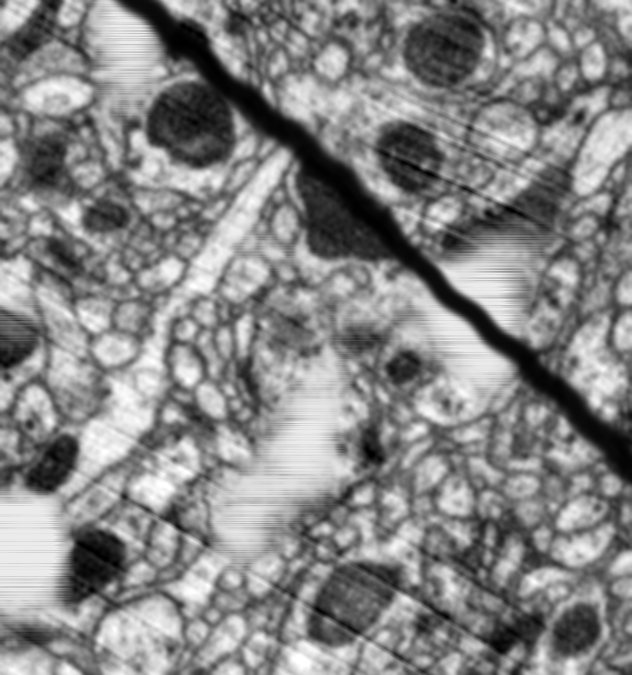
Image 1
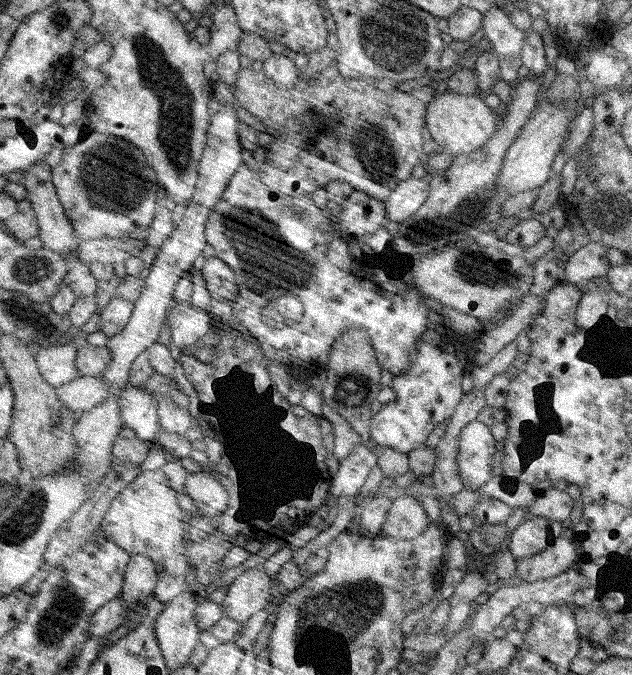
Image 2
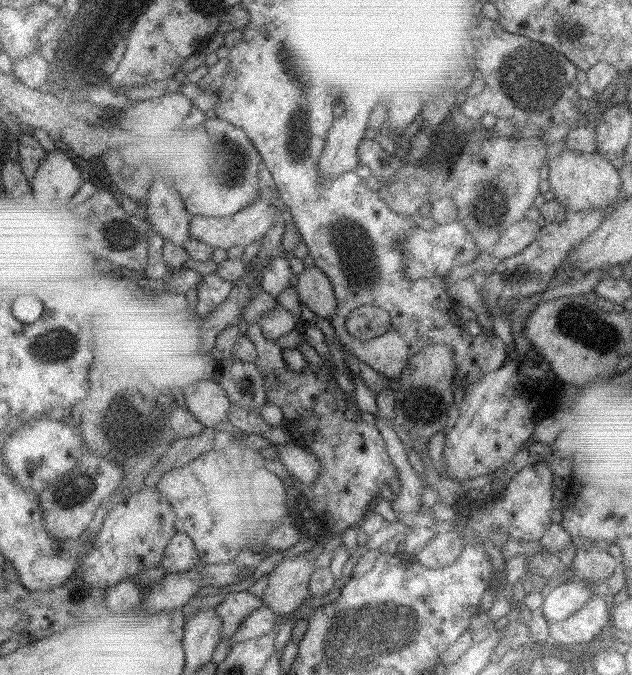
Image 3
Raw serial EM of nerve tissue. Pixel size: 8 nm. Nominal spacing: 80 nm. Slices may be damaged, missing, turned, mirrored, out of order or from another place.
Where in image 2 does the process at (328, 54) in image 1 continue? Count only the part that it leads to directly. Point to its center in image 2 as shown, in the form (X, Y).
(280, 68)

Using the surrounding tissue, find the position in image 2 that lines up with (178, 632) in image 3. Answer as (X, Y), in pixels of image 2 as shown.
(154, 649)

